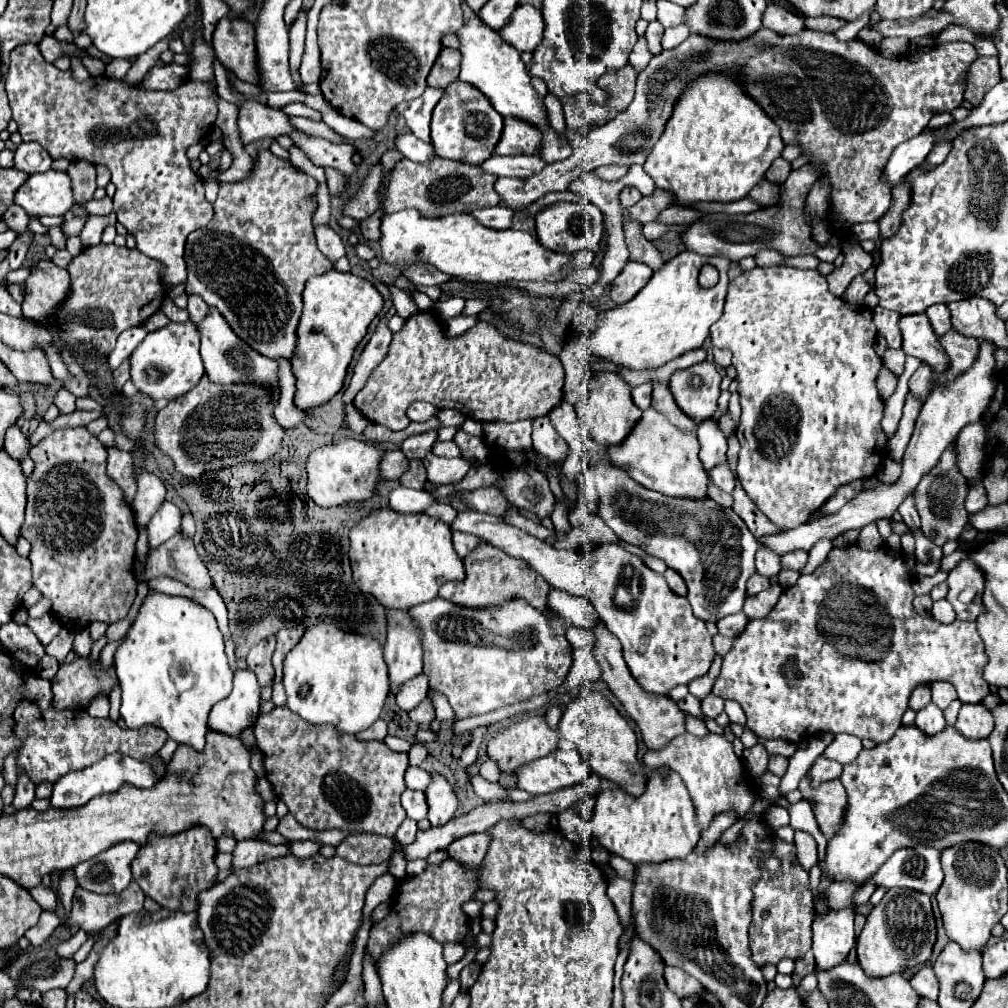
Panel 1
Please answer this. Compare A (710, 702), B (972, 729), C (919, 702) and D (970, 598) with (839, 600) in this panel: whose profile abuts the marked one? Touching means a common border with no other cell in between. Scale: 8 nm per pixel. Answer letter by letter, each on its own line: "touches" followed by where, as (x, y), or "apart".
A: touches (718, 695)
B: touches (971, 703)
C: touches (913, 689)
D: touches (965, 620)

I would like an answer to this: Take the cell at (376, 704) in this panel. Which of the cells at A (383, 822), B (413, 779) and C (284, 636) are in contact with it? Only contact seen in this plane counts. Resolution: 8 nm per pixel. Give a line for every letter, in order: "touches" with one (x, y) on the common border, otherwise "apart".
A: touches (317, 723)
B: apart
C: touches (288, 654)

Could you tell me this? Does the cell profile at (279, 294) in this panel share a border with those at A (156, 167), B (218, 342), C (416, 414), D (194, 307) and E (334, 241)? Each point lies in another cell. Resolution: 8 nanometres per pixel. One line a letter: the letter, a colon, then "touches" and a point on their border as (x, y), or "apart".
A: touches (188, 236)
B: touches (238, 335)
C: apart
D: touches (200, 297)
E: touches (320, 249)

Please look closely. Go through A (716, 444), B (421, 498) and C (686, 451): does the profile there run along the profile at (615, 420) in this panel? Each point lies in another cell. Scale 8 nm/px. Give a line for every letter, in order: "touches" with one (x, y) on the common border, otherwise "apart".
A: apart
B: apart
C: touches (627, 433)

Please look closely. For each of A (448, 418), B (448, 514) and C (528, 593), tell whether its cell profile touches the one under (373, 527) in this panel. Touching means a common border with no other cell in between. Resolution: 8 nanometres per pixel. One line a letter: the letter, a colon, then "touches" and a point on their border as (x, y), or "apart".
A: apart
B: touches (436, 517)
C: touches (453, 579)

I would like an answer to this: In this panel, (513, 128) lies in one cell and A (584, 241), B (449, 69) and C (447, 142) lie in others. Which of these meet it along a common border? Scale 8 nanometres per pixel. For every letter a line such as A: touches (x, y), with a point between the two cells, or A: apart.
A: apart
B: apart
C: touches (500, 134)

